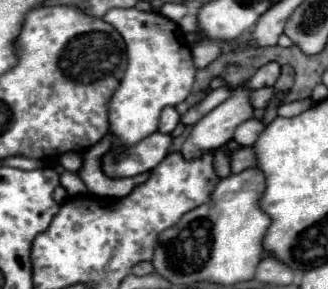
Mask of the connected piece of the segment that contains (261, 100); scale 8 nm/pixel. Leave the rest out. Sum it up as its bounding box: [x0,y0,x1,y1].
[249,88,273,108]

